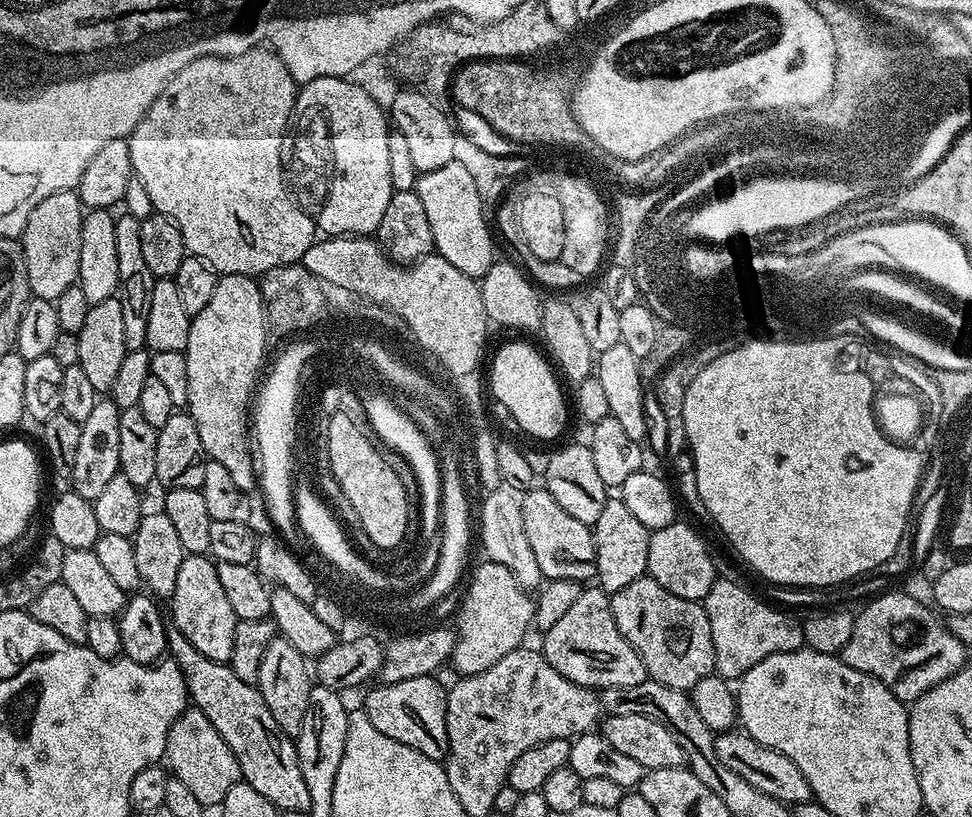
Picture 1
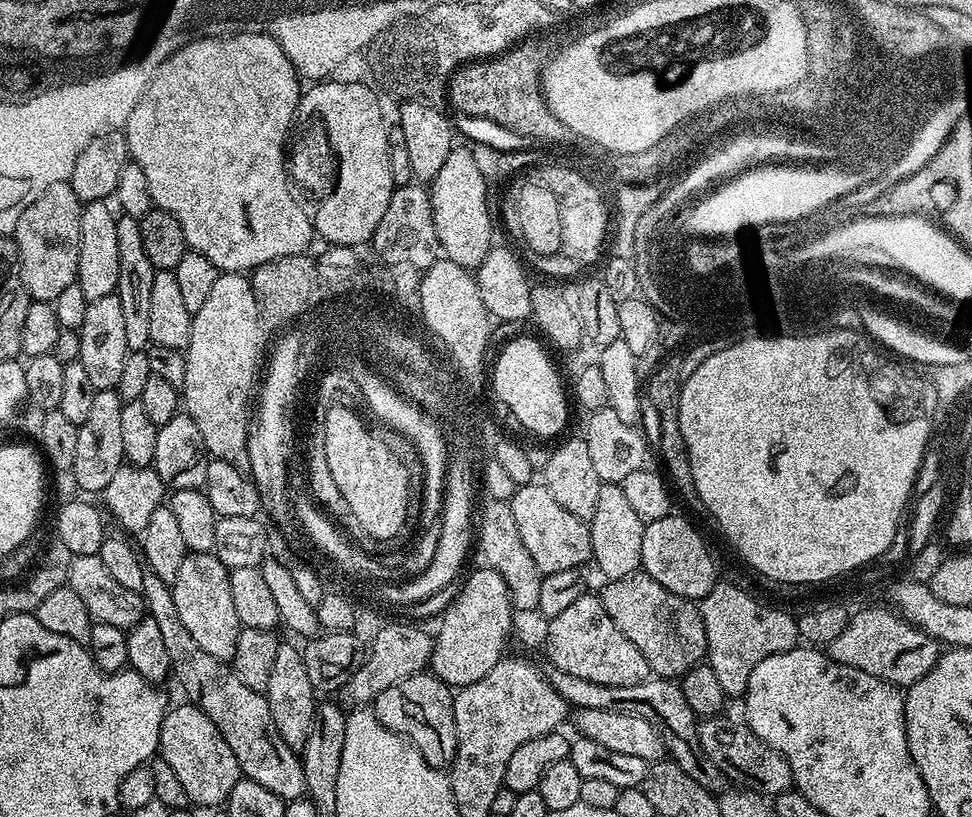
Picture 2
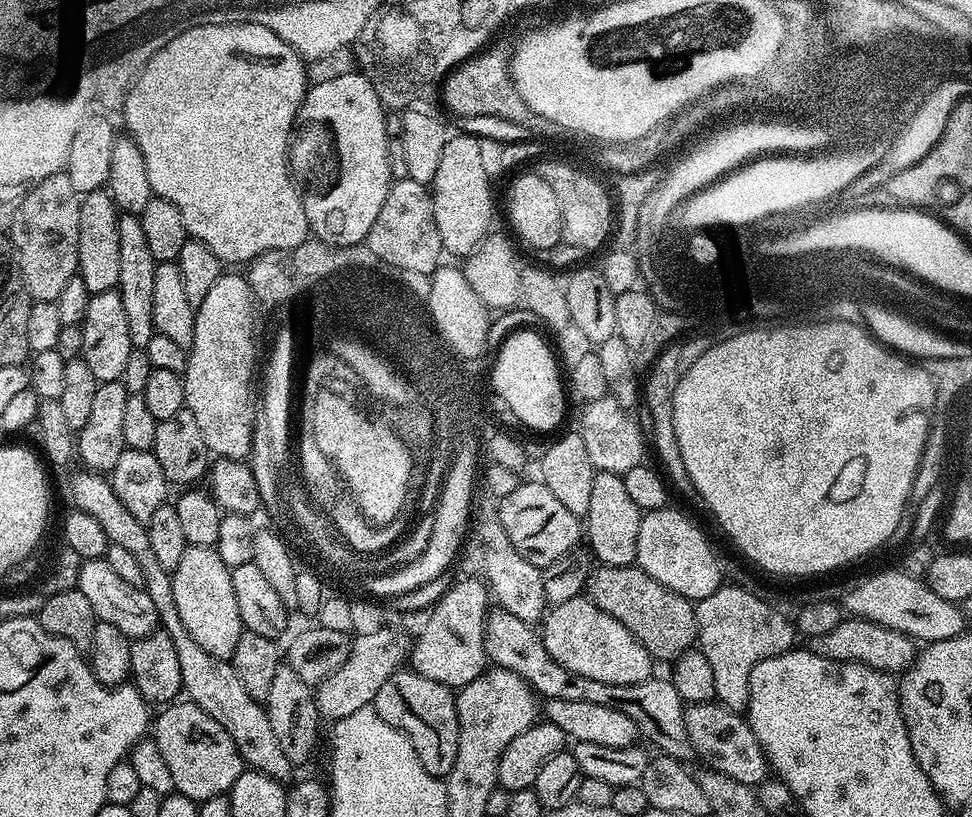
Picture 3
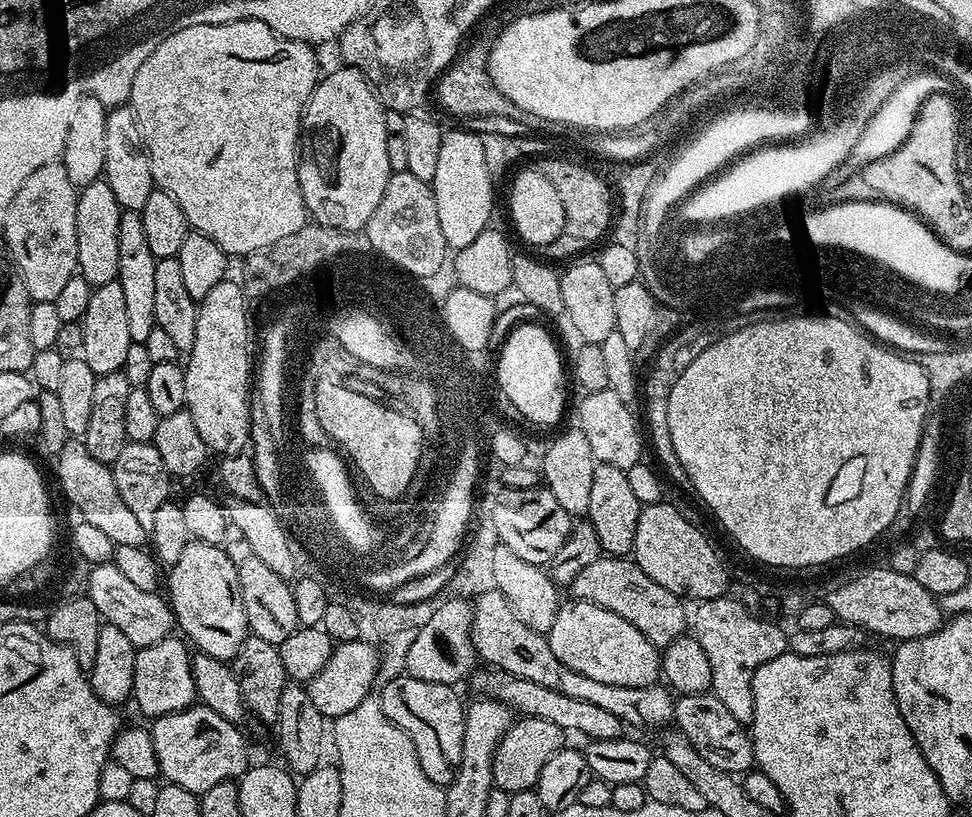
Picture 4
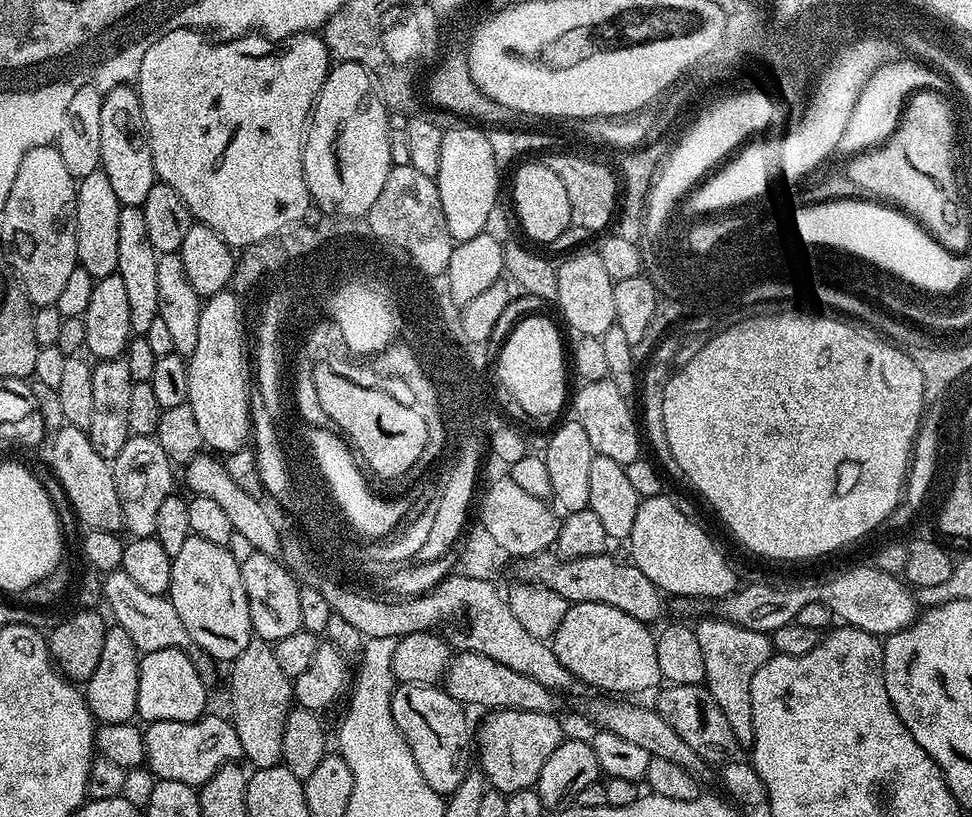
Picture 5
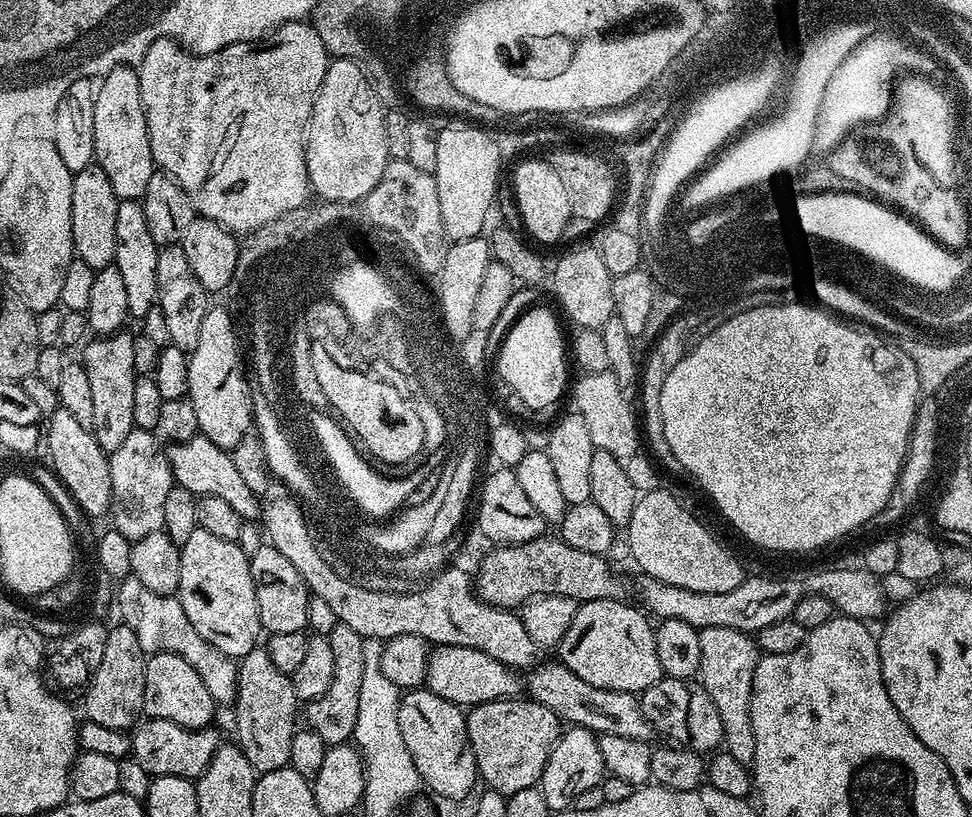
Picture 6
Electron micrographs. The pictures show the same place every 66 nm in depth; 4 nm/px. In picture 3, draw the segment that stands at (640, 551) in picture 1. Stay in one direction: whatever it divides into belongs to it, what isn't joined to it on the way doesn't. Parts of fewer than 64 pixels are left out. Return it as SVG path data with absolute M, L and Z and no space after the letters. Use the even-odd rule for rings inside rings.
M597 472L590 494L590 510L583 517L586 529L586 544L591 555L605 568L627 568L636 564L638 554L638 526L641 510L626 490L623 476L609 472ZM592 547L592 548L591 548ZM600 559L600 560L599 560Z

